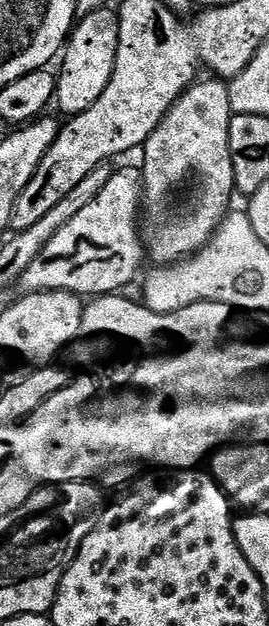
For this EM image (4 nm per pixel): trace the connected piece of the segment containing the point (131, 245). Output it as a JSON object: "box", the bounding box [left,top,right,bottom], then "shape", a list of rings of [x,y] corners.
{"box":[19,171,147,298],"shape":[[[114,171],[113,177],[107,182],[107,186],[103,186],[103,190],[99,190],[99,194],[95,194],[95,198],[91,198],[91,202],[87,206],[83,206],[83,210],[79,210],[79,214],[75,214],[75,218],[71,218],[71,222],[67,222],[67,226],[63,226],[63,230],[59,230],[59,234],[55,234],[51,238],[51,242],[47,242],[47,246],[43,246],[43,250],[39,250],[39,256],[21,275],[19,281],[19,288],[22,293],[28,294],[30,292],[50,292],[51,290],[64,290],[64,292],[74,292],[76,296],[82,298],[96,298],[99,296],[108,296],[110,294],[120,293],[125,290],[125,287],[132,282],[142,271],[141,259],[144,261],[147,256],[147,249],[143,243],[142,233],[139,231],[139,213],[143,208],[143,185],[139,179],[138,173],[134,172],[120,172]]]}

